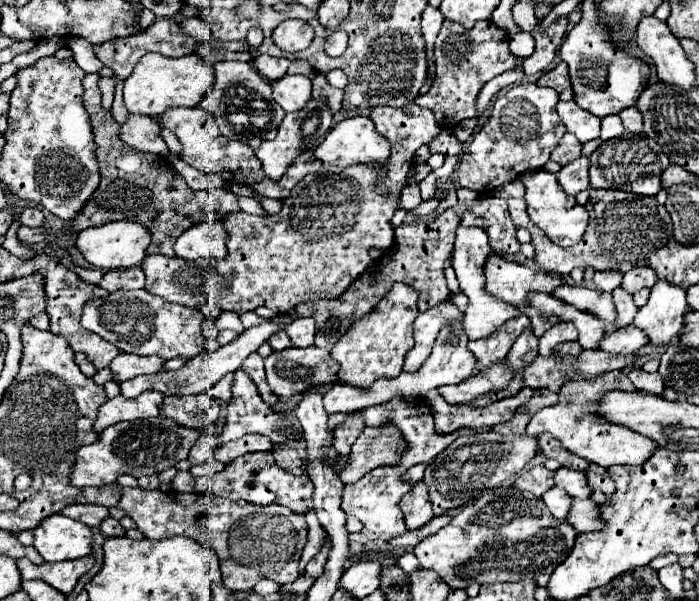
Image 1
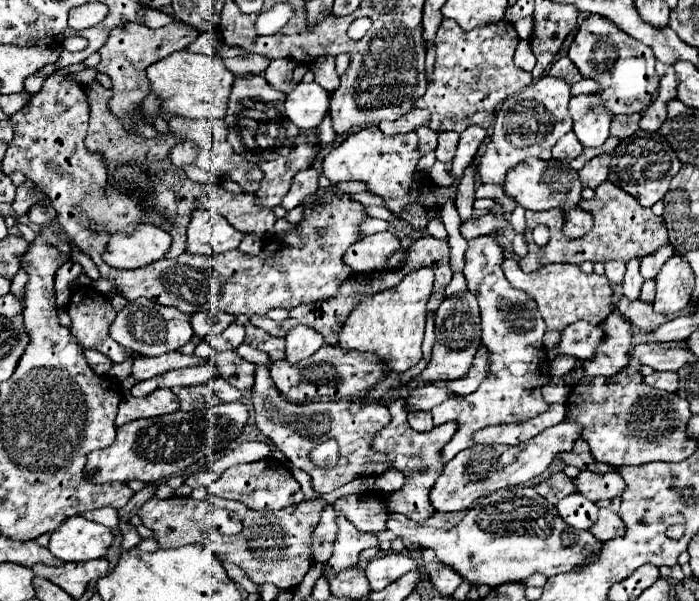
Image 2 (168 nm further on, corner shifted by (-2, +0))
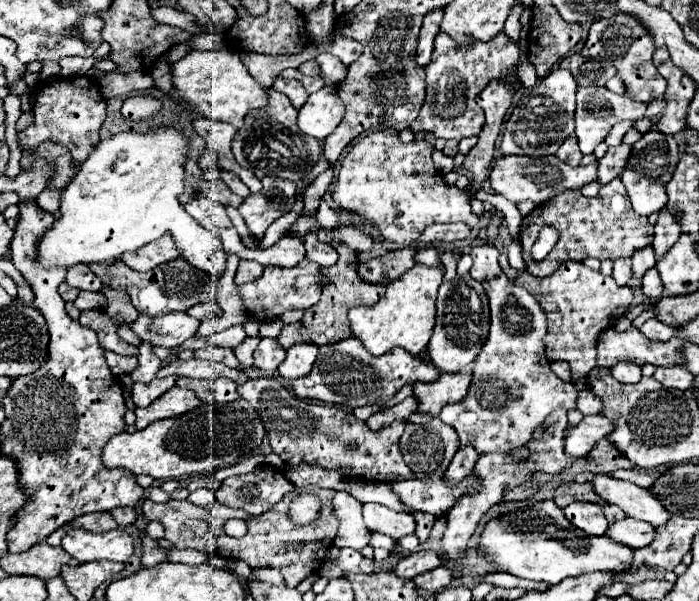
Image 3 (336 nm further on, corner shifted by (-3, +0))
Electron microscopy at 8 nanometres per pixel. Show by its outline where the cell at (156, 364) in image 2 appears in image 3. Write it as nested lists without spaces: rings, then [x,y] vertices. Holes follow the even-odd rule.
[[[175,358],[169,366],[161,368],[161,376],[187,376],[187,378],[203,378],[213,382],[219,376],[227,376],[231,380],[239,380],[239,378],[247,378],[243,368],[229,368],[225,364],[219,362],[209,362],[209,360],[199,360],[199,358],[191,358],[187,362]]]

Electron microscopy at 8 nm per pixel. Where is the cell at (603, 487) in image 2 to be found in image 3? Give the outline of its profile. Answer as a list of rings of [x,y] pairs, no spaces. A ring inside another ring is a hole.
[[[597,474],[593,480],[593,488],[603,500],[619,506],[627,516],[635,520],[645,520],[653,526],[661,526],[671,518],[671,514],[649,490],[639,488],[631,482],[615,480],[607,474]]]

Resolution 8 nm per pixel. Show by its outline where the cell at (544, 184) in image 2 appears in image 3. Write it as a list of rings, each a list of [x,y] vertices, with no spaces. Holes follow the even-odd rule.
[[[501,156],[497,158],[495,166],[491,168],[489,182],[495,194],[505,196],[513,202],[533,200],[537,204],[547,202],[549,198],[567,192],[567,190],[581,190],[581,186],[597,180],[597,162],[589,166],[567,166],[555,156],[541,156],[541,158],[529,158],[529,156]]]

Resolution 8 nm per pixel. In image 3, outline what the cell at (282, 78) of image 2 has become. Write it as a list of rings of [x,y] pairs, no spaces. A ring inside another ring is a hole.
[[[277,78],[275,84],[273,84],[273,88],[277,92],[283,92],[285,96],[289,96],[289,100],[293,102],[293,106],[297,110],[301,110],[301,106],[305,104],[305,98],[309,96],[299,80],[283,80],[283,78]]]

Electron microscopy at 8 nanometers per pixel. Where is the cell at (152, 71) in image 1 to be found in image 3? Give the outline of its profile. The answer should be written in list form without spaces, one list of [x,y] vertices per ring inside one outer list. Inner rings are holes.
[[[221,48],[213,52],[199,52],[193,50],[185,58],[173,64],[173,86],[177,88],[179,96],[193,104],[199,112],[209,116],[211,120],[229,122],[237,128],[243,126],[245,114],[251,110],[265,110],[267,106],[267,86],[261,86],[245,68],[239,54]]]

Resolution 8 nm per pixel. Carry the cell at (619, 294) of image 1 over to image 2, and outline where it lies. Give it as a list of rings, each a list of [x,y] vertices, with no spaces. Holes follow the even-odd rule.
[[[630,260],[626,264],[626,274],[624,274],[624,282],[622,282],[622,292],[626,298],[638,298],[638,294],[640,294],[644,278],[640,276],[638,266],[640,266],[638,260]]]

